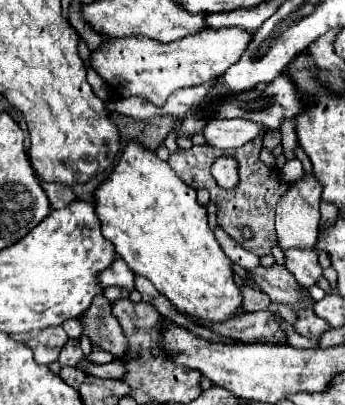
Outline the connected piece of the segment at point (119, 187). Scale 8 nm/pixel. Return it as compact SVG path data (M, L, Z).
M130 140L124 146L114 172L96 188L94 202L104 238L114 244L114 250L124 258L128 268L148 278L156 286L156 290L174 304L176 310L200 320L222 322L232 318L234 310L242 304L242 294L236 282L232 280L230 258L222 252L220 244L216 242L214 232L208 226L206 208L200 206L196 200L196 190L184 184L176 176L176 172L172 172L168 162L160 160L140 142Z

